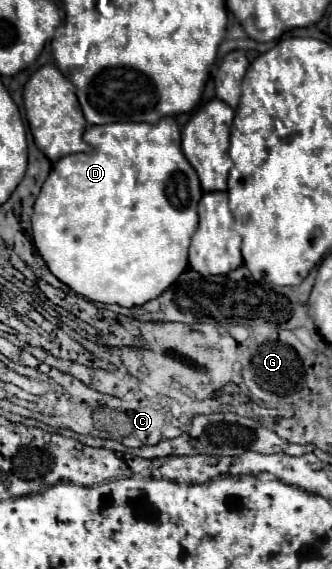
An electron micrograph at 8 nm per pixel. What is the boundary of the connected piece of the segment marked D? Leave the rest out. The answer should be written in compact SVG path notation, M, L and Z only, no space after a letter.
M170 116L158 124L116 122L88 126L84 142L92 146L92 152L64 156L42 184L32 214L34 246L50 272L80 296L102 304L142 306L158 298L188 266L190 236L198 226L196 208L202 198L198 174L180 150L180 128Z

